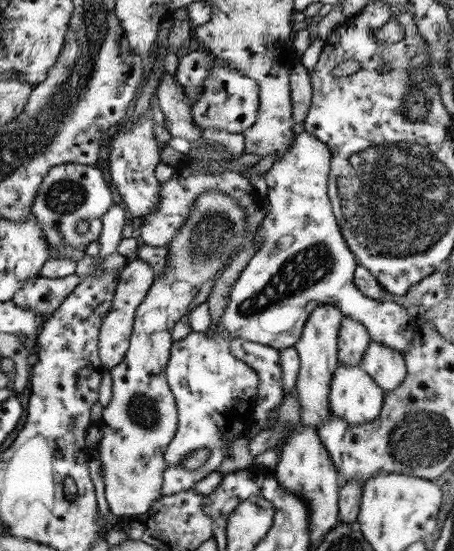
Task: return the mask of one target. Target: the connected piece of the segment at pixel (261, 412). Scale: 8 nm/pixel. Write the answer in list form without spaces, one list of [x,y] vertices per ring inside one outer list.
[[[244,338],[232,339],[232,355],[250,365],[259,379],[260,398],[253,412],[254,420],[265,425],[274,409],[281,405],[286,395],[282,377],[280,349]]]

